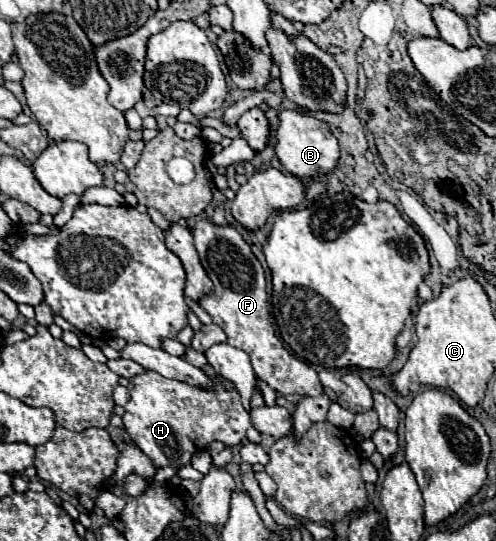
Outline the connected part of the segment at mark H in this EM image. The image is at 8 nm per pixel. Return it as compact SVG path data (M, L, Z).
M210 364L202 370L214 380L212 388L198 388L178 380L160 380L156 372L136 374L128 384L130 400L122 416L126 432L158 468L190 464L192 454L204 450L212 440L236 446L246 438L246 430L252 426L236 384L218 376Z

